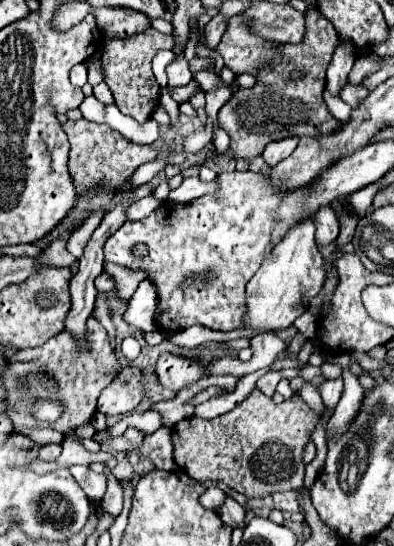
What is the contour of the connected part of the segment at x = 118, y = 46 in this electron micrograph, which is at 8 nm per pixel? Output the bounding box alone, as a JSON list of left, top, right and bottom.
[102,28,174,122]

